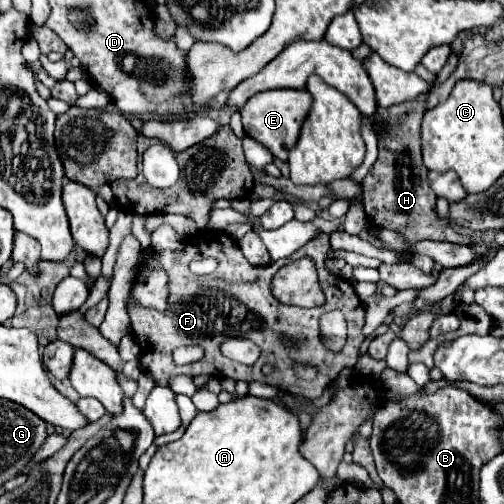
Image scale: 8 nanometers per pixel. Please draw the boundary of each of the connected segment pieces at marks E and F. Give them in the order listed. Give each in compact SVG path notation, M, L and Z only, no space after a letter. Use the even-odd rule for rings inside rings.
M268 90L264 94L256 94L240 110L244 132L246 136L264 144L276 158L288 160L288 152L300 138L300 126L304 124L310 106L312 96L308 94L308 90Z
M322 234L320 238L312 240L312 256L318 254L314 264L316 264L316 270L320 276L322 292L326 296L326 302L316 308L294 308L294 306L280 304L274 298L274 294L270 292L268 278L254 278L248 282L226 282L222 278L192 274L186 268L186 262L202 256L200 246L202 246L202 242L198 242L198 244L186 242L186 250L184 250L184 258L182 258L184 264L180 266L180 272L170 272L168 310L142 308L142 306L136 306L136 302L128 302L132 336L140 344L140 366L148 376L152 376L156 386L168 386L168 380L178 374L188 374L188 376L206 374L206 376L220 376L220 378L228 376L232 380L244 380L244 382L252 382L252 380L270 382L268 380L270 376L262 376L262 370L260 370L262 364L270 362L276 366L276 372L272 378L274 388L278 388L280 392L290 392L290 394L304 396L308 400L316 400L318 396L322 396L324 388L334 382L334 378L338 376L338 372L344 366L352 368L356 364L360 346L366 340L366 336L362 334L362 326L366 320L366 308L362 306L360 298L356 296L352 284L346 278L326 272L324 260L326 260L326 252L330 248L328 234ZM334 308L342 310L346 316L346 322L348 322L348 338L340 352L332 352L324 346L324 338L320 334L320 324L318 324L318 318L324 312L334 310ZM282 332L286 338L284 344L280 340ZM228 338L252 340L262 352L258 362L254 366L246 366L246 364L234 364L232 360L228 360L220 352L222 342ZM178 346L200 346L204 350L204 356L198 362L178 366L172 360L172 352ZM292 360L314 364L318 368L318 378L310 384L300 382L300 378L296 378L292 372Z

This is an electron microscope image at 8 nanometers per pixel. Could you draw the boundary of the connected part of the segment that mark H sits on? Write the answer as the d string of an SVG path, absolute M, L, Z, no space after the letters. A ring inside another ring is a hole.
M460 32L456 40L452 42L450 58L446 66L440 70L440 74L436 74L436 80L430 84L430 90L426 90L424 94L420 94L420 98L412 102L400 102L400 106L390 106L390 108L378 106L376 114L372 116L372 122L376 122L376 118L400 118L400 114L404 114L404 122L400 122L400 126L396 126L392 134L384 134L384 138L378 140L378 160L374 162L366 178L362 180L364 182L364 210L372 226L402 232L410 244L418 240L442 240L442 242L458 242L458 244L472 242L470 236L456 234L448 226L448 220L440 220L436 216L436 194L428 186L428 168L424 166L422 154L420 154L420 122L424 114L424 104L428 96L432 94L432 90L438 84L446 82L448 72L450 74L454 72L464 38L466 38L466 32Z

